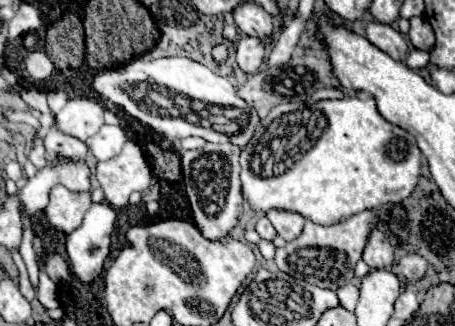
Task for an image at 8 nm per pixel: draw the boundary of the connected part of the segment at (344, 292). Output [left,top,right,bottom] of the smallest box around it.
[337,284,359,310]

